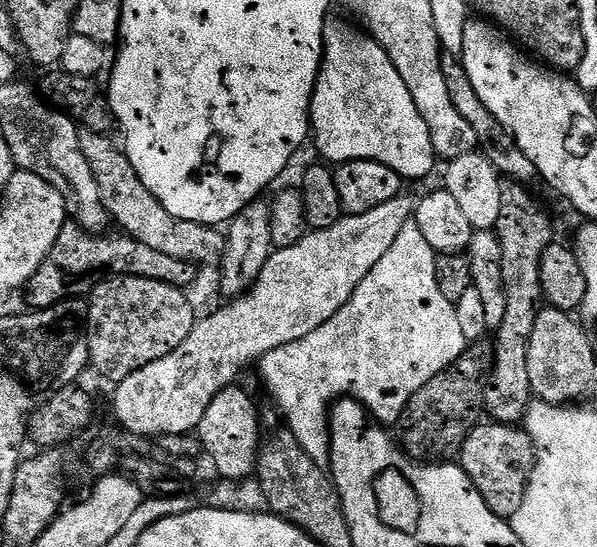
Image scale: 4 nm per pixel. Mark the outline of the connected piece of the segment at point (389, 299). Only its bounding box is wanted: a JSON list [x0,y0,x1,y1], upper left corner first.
[259,219,467,466]

